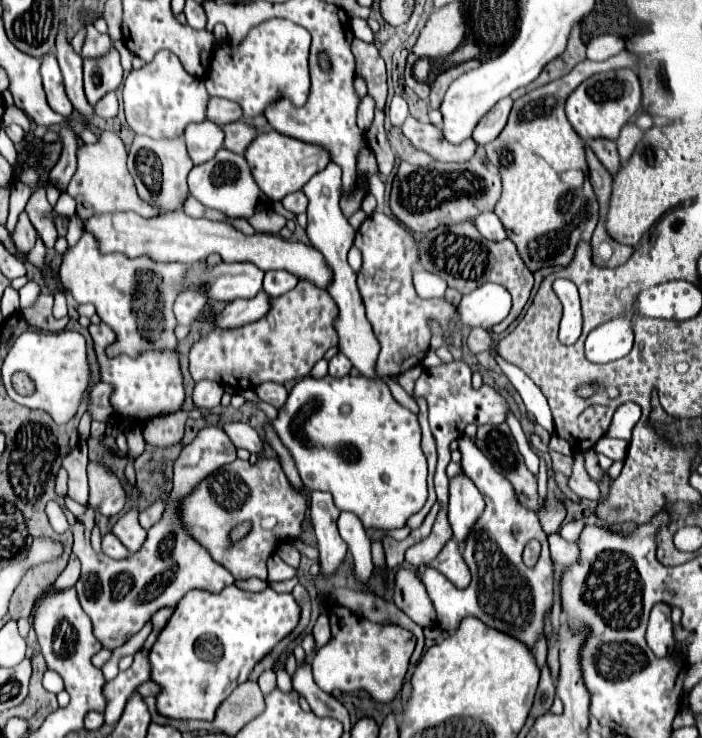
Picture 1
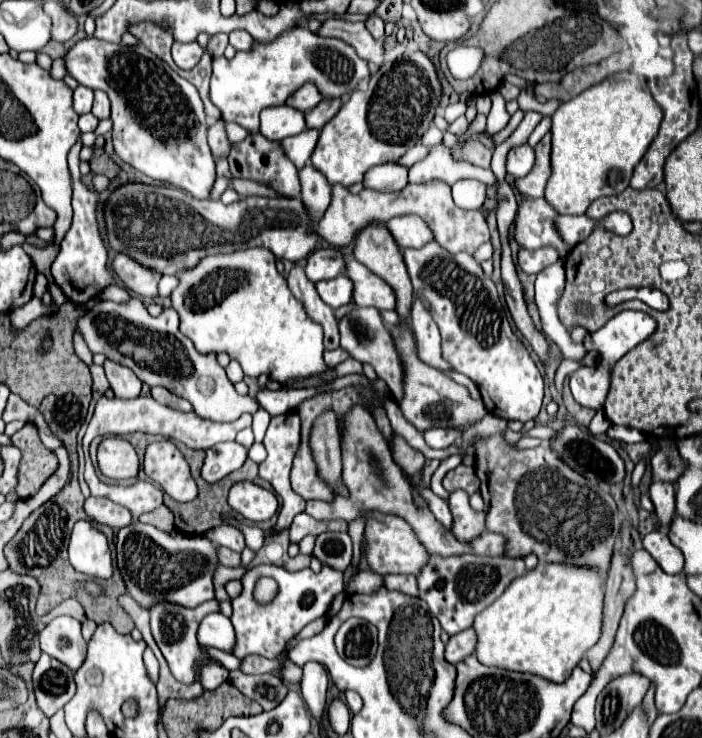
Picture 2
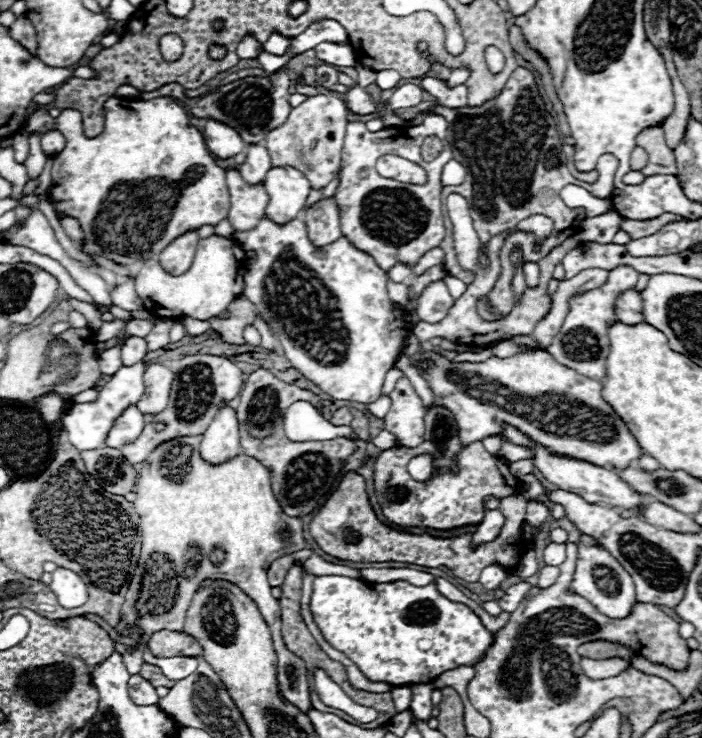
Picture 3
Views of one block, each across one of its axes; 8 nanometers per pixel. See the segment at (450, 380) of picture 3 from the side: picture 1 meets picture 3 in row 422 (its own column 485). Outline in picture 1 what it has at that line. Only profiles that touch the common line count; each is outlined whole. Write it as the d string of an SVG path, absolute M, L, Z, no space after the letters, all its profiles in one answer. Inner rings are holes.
M460 436L458 450L462 454L460 464L464 474L476 484L486 502L486 510L464 546L464 560L472 572L472 582L468 588L458 590L449 585L443 574L430 567L421 573L420 578L436 608L438 624L444 630L454 632L466 616L474 616L486 626L520 640L534 652L538 638L544 636L546 614L554 604L554 562L550 558L546 532L540 528L538 514L518 504L512 484L508 484L508 480L494 470L492 462L476 448L472 438ZM532 538L542 544L542 554L536 566L528 568L522 562L522 550Z

